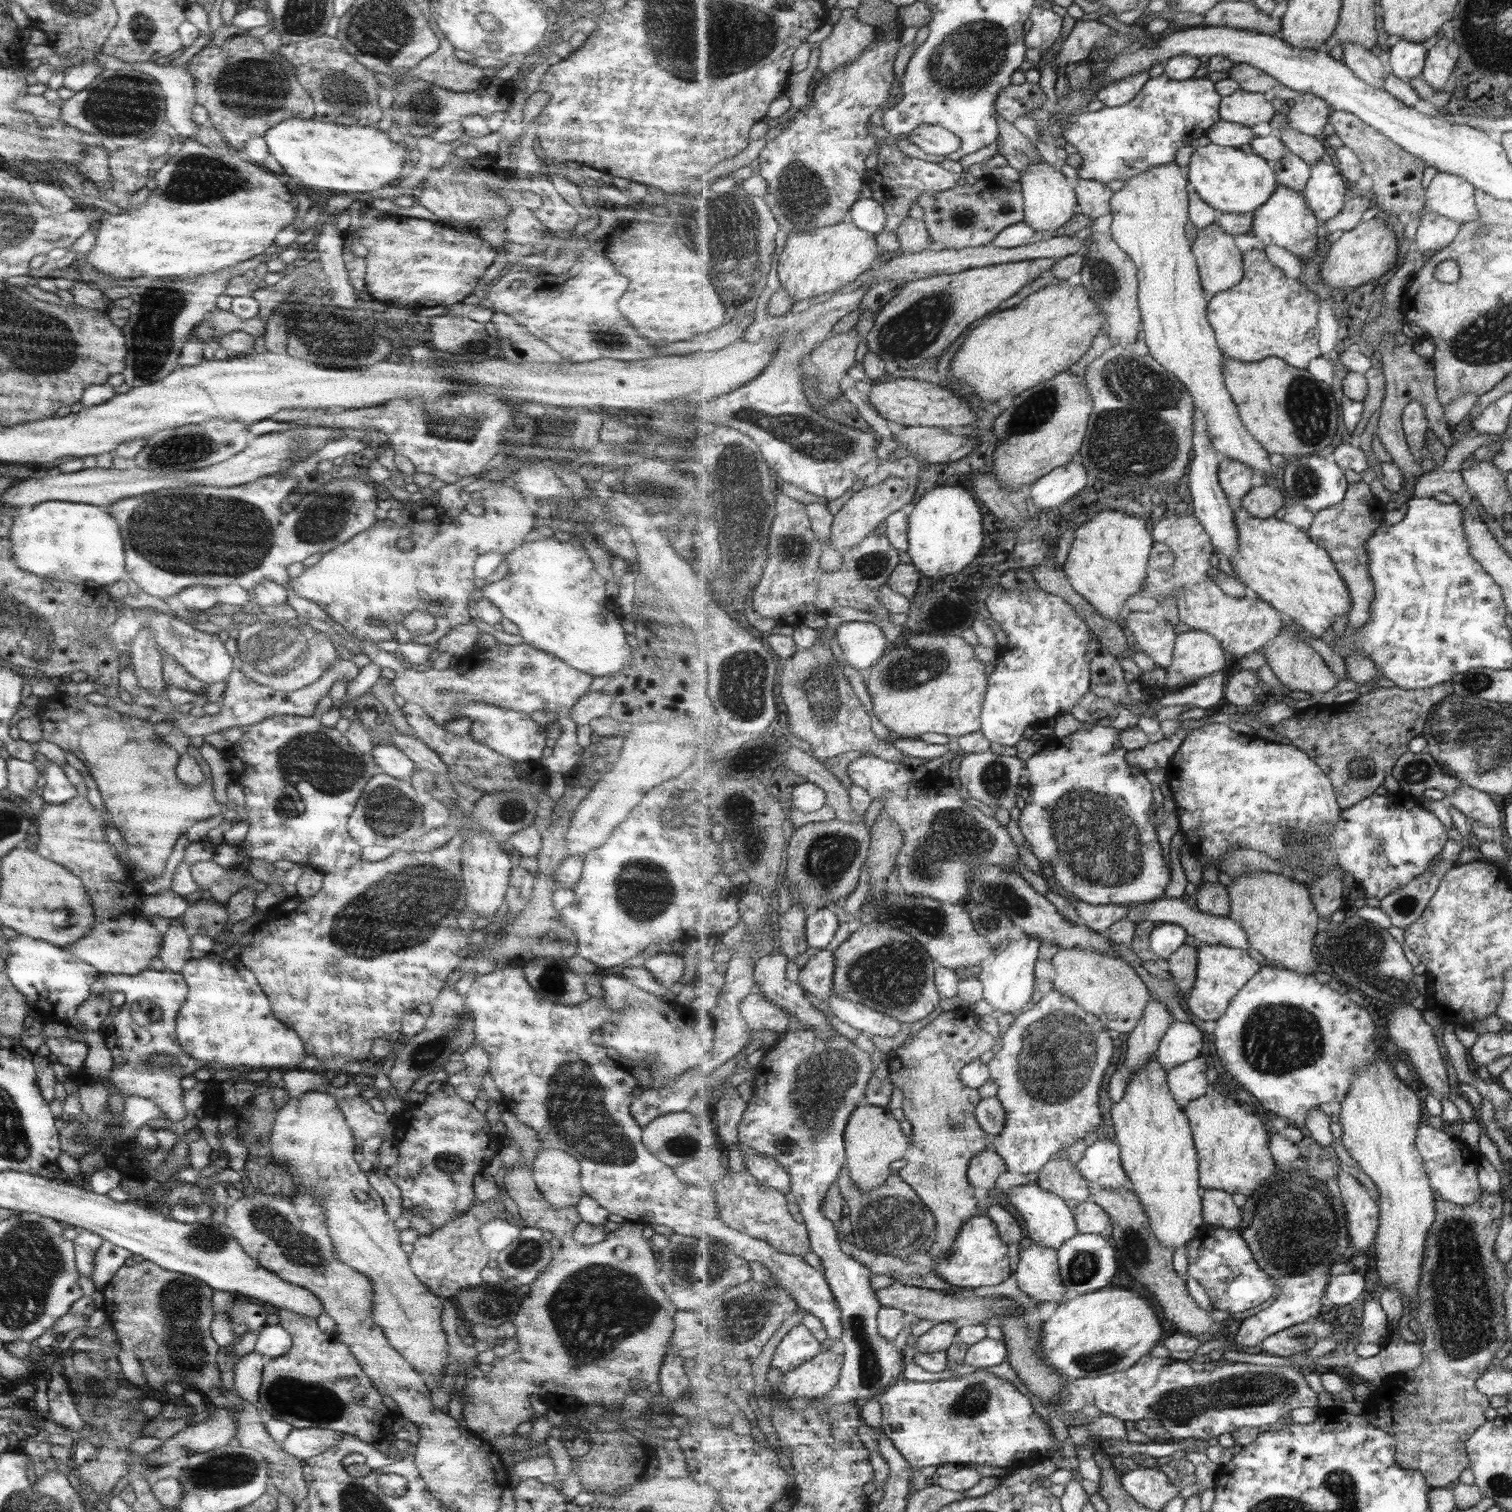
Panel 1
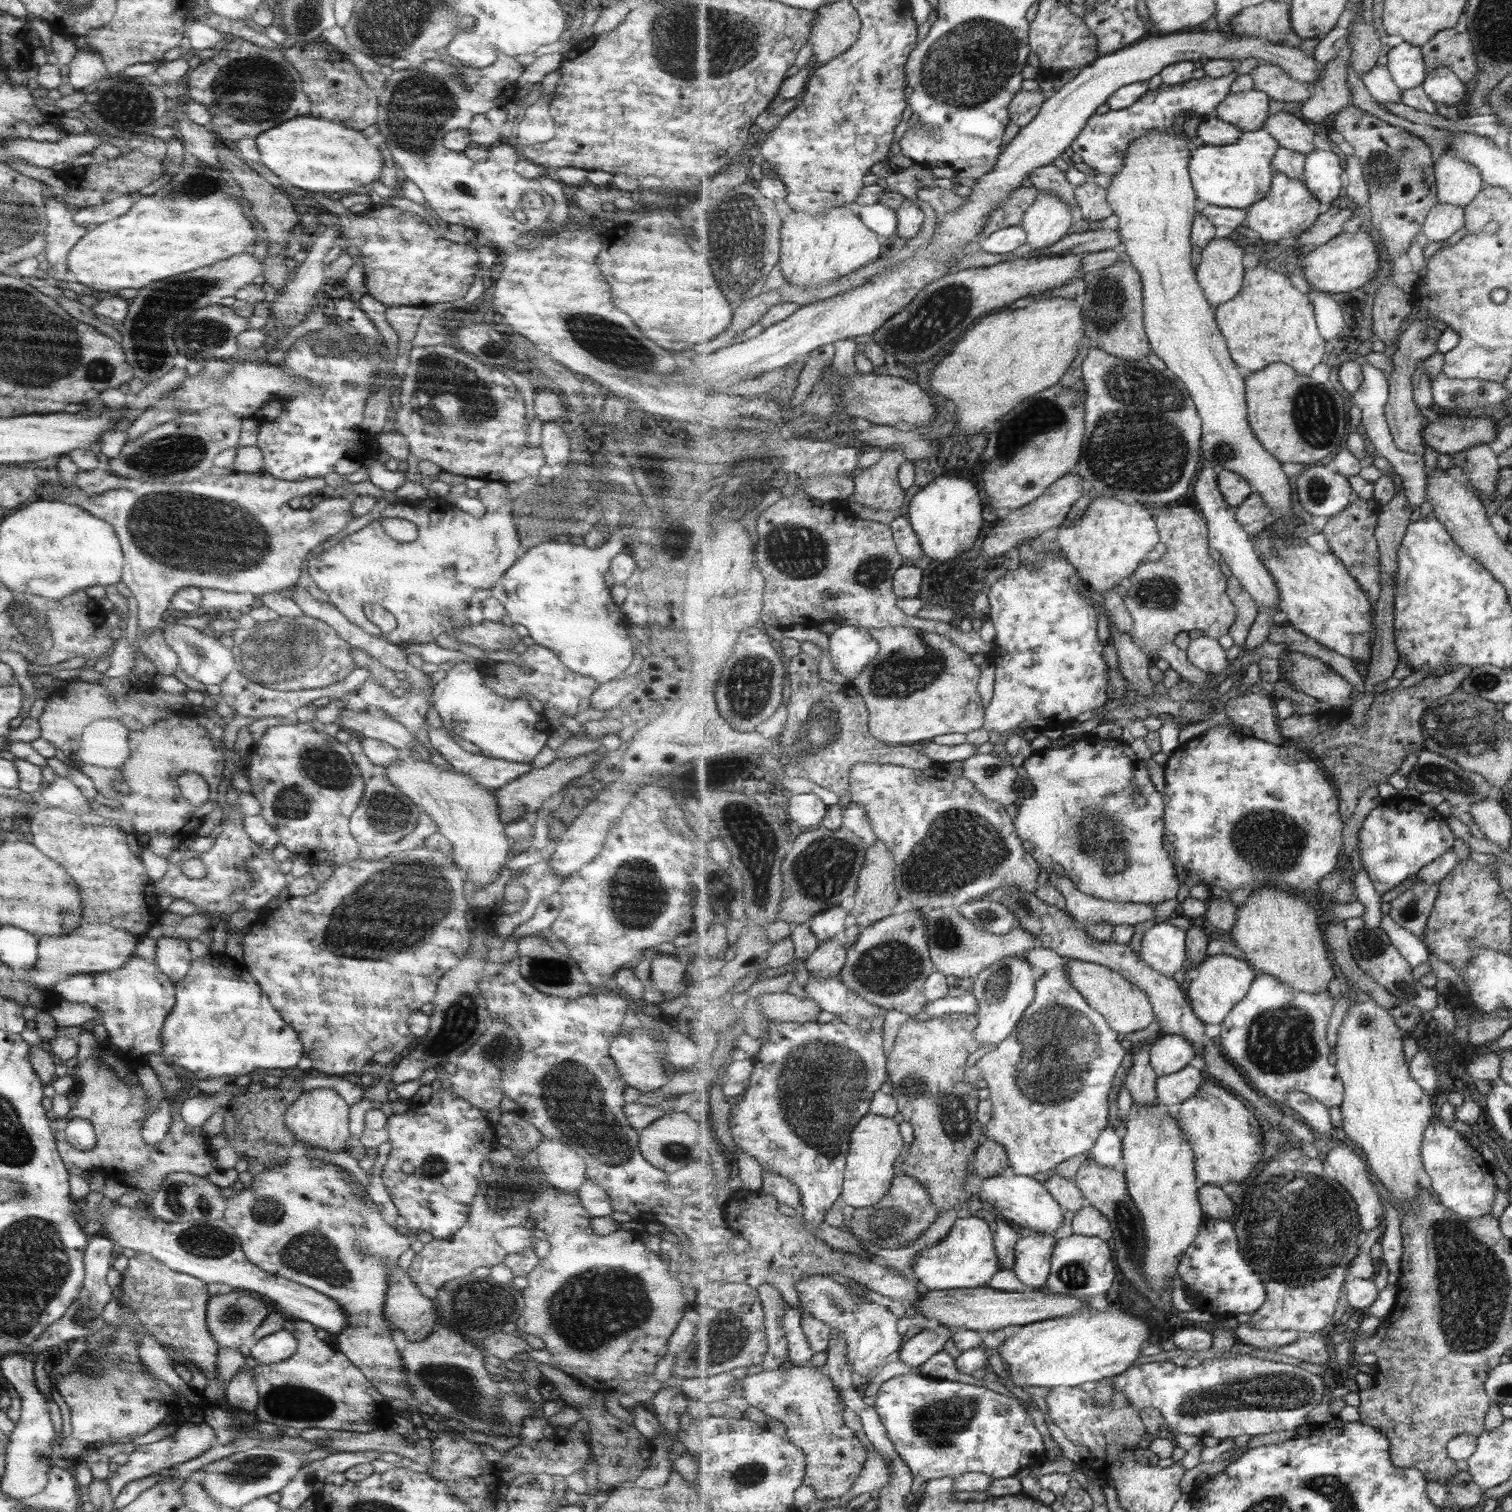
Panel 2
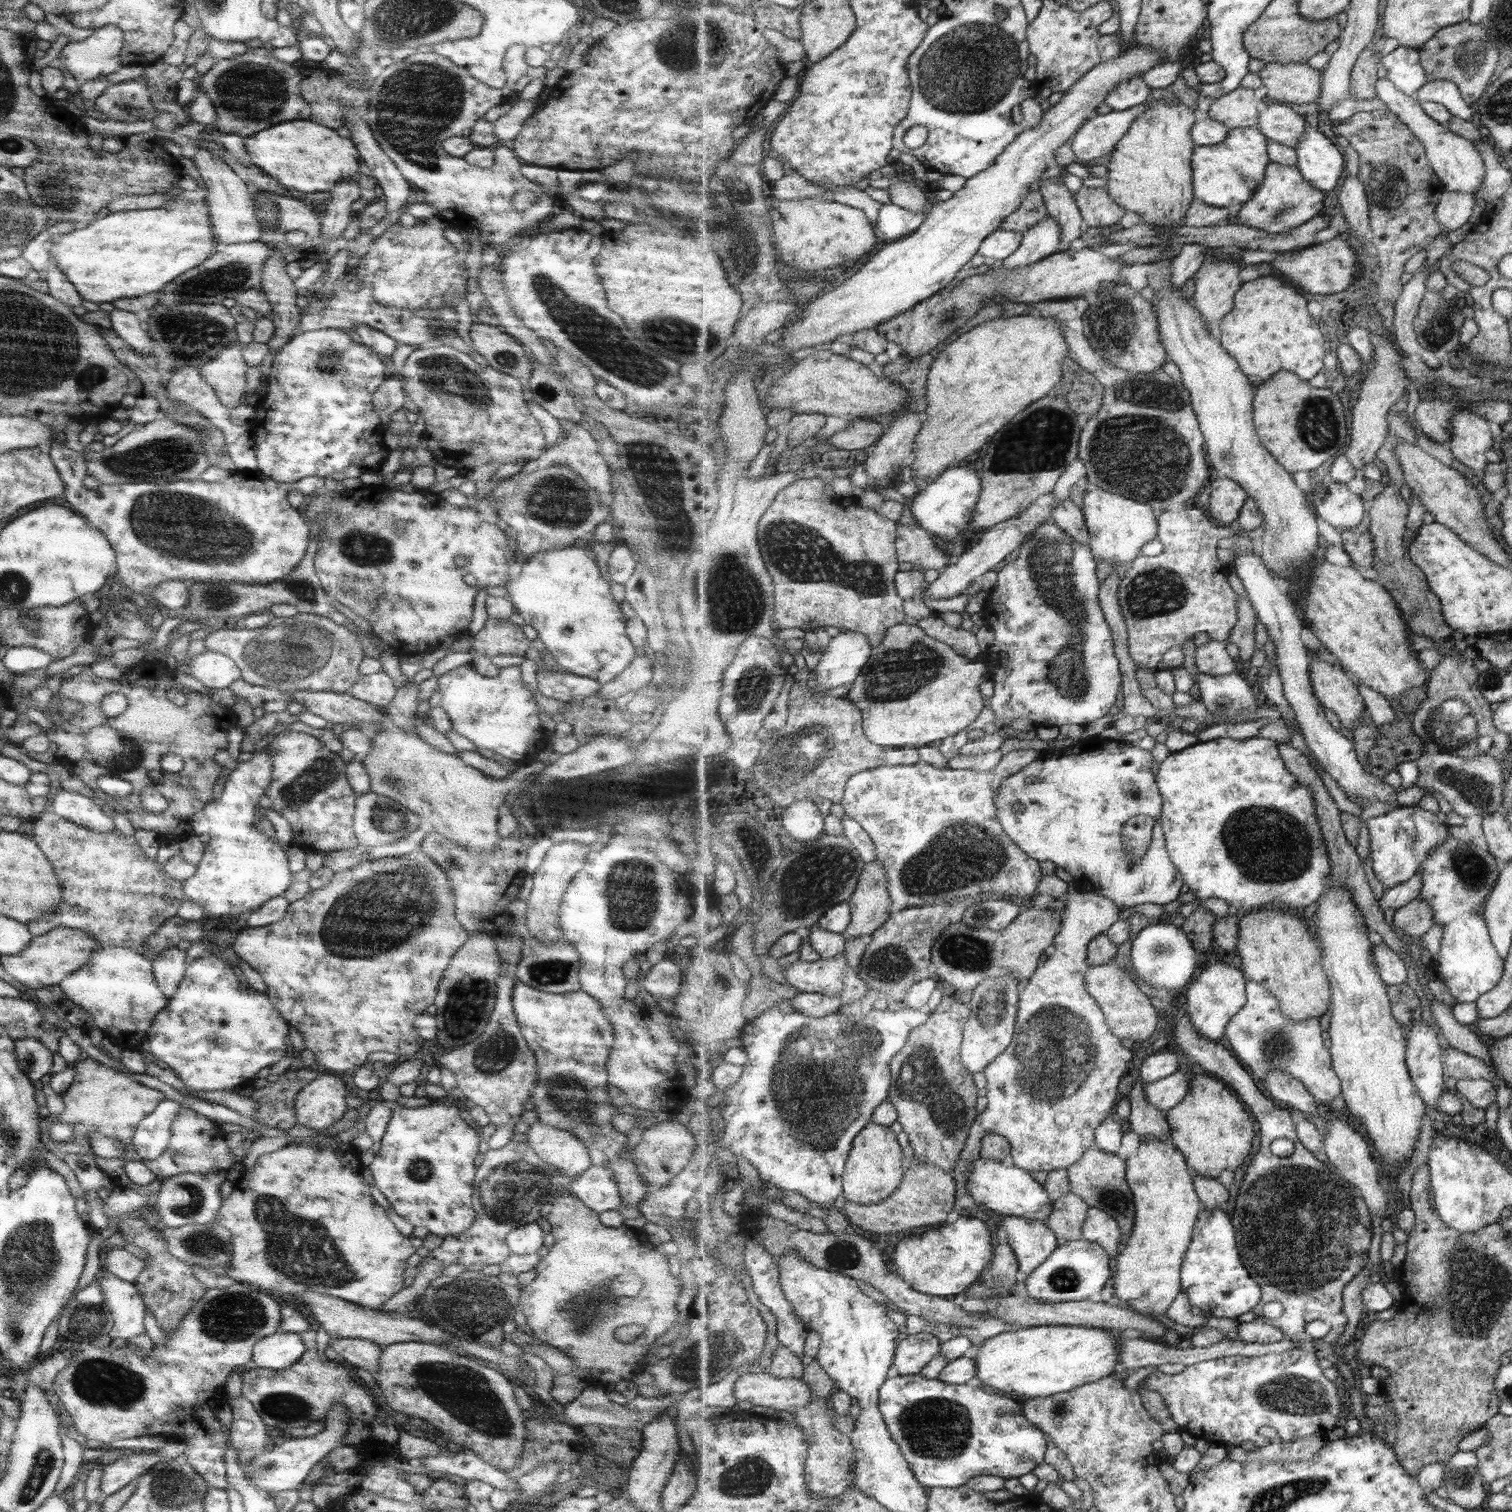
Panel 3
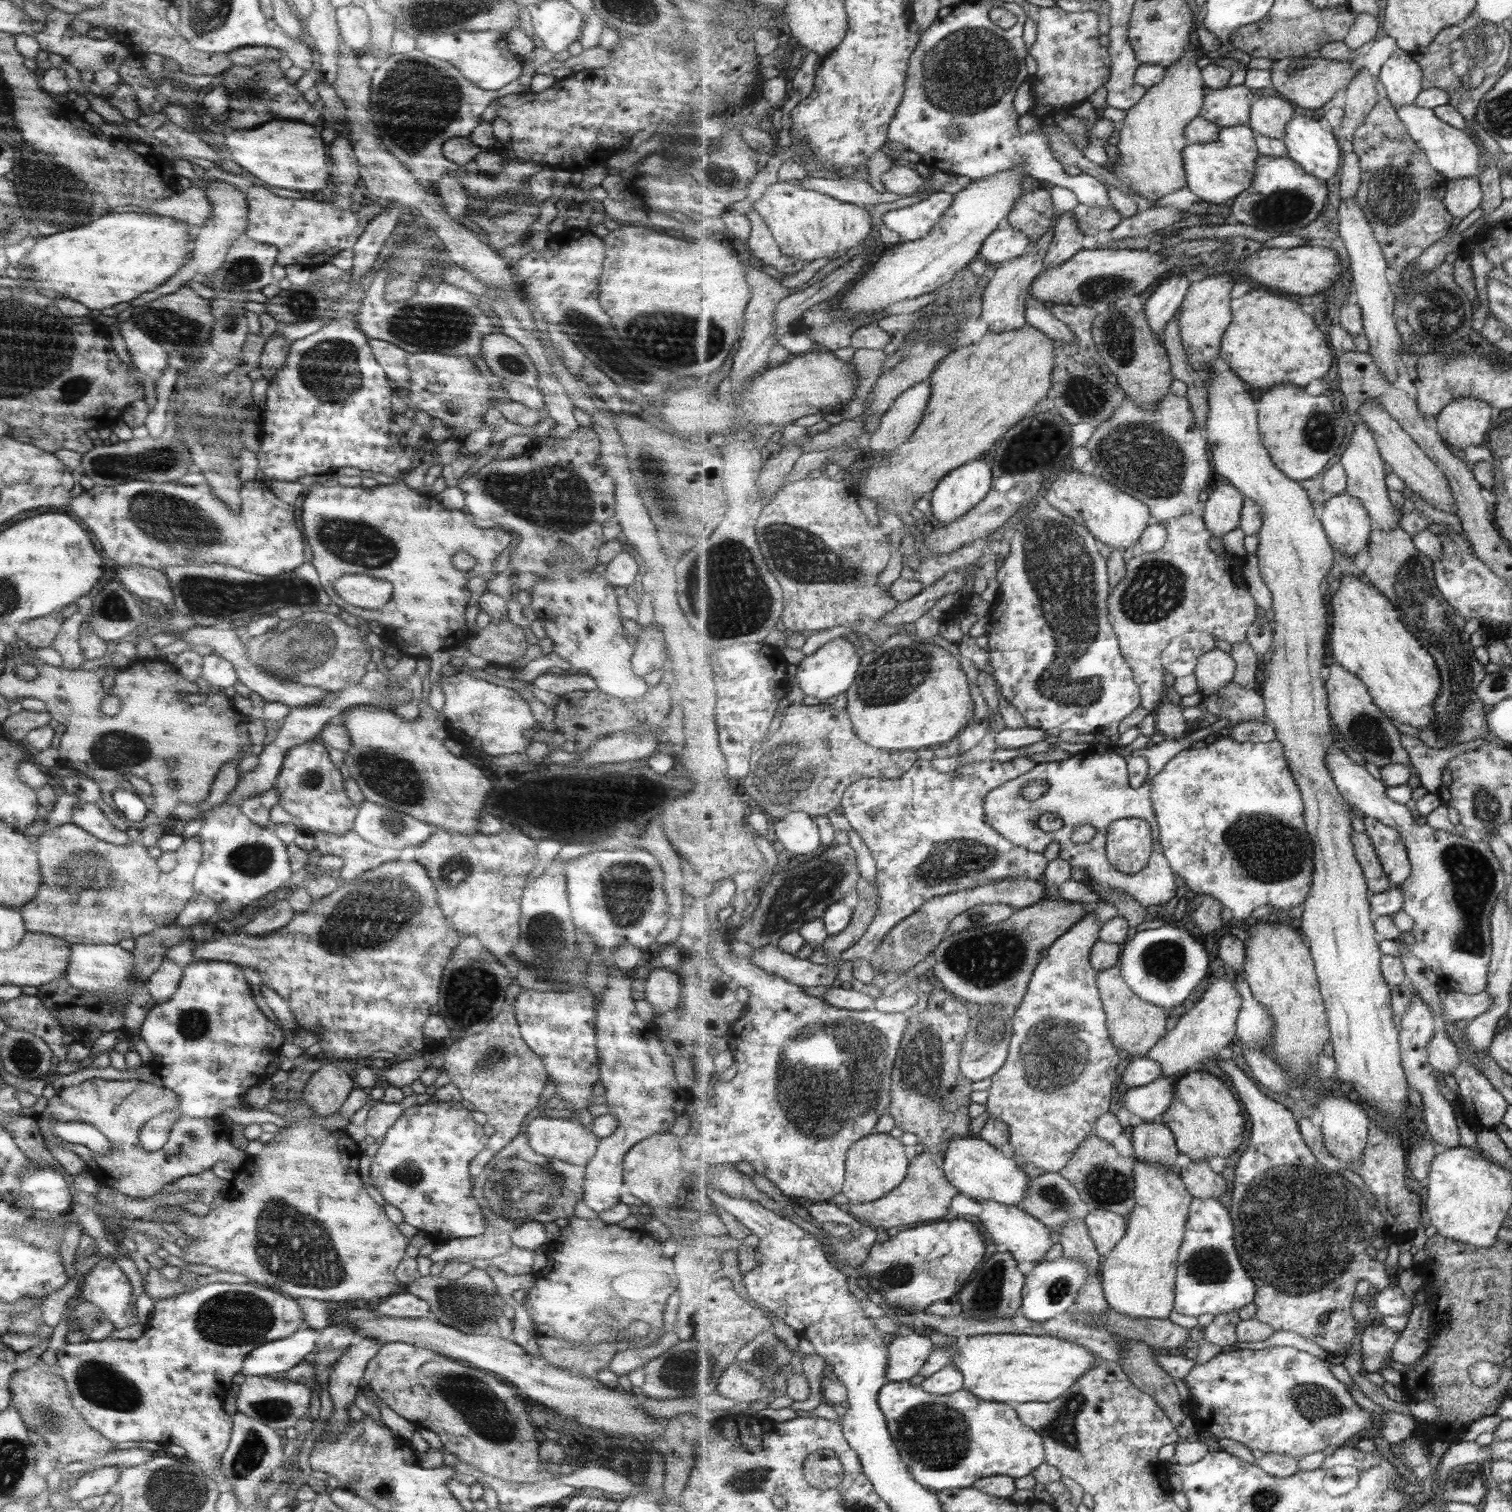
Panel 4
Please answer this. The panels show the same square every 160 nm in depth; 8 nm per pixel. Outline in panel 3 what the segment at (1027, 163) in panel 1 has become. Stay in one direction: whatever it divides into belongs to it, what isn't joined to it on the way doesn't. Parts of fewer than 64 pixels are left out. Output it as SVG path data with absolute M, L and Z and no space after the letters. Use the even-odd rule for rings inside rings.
M1046 178L1041 179L1038 184L1045 198L1048 214L1062 226L1062 245L1065 245L1063 250L1069 250L1065 249L1066 245L1075 238L1082 238L1086 228L1082 210L1063 179Z

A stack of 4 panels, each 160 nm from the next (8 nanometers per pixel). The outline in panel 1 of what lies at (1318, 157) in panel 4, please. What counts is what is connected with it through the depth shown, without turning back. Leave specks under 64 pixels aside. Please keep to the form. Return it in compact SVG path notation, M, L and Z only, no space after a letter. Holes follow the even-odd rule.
M1321 161L1312 165L1311 178L1302 193L1315 216L1325 224L1346 208L1350 187L1338 166Z

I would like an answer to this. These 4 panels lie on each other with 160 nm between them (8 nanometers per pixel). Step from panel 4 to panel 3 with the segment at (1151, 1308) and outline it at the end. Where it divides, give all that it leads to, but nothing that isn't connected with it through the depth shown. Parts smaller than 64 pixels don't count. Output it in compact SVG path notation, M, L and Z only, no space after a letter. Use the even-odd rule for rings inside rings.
M1137 1078L1129 1093L1131 1113L1126 1120L1126 1125L1131 1125L1139 1134L1140 1145L1138 1152L1127 1160L1126 1181L1134 1194L1136 1204L1136 1225L1134 1232L1129 1235L1129 1240L1123 1251L1113 1258L1116 1272L1114 1278L1114 1298L1123 1300L1141 1312L1143 1315L1167 1314L1173 1300L1181 1294L1182 1264L1188 1249L1194 1241L1194 1230L1198 1216L1206 1208L1194 1185L1194 1176L1189 1170L1185 1154L1171 1140L1171 1129L1166 1111L1153 1106L1147 1098L1145 1081Z

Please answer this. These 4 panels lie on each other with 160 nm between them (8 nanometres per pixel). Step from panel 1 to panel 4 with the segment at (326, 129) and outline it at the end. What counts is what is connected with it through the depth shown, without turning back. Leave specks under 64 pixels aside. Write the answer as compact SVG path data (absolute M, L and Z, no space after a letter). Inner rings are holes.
M273 121L258 125L255 130L230 130L223 133L223 146L230 150L230 159L267 186L315 192L330 181L330 157L326 154L329 144L323 143L311 125L293 121Z

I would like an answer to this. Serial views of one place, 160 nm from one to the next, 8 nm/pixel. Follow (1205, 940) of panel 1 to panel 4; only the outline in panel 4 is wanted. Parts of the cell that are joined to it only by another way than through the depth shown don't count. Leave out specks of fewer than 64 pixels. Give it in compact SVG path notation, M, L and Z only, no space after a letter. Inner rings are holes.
M1091 911L1079 924L1072 926L1059 941L1055 942L1051 949L1048 949L1041 961L1038 962L1038 968L1035 969L1034 976L1030 980L1029 988L1024 996L1022 1005L1015 1010L1012 1022L1014 1027L1013 1042L1011 1042L1011 1054L1003 1068L991 1076L991 1090L988 1090L985 1107L987 1108L988 1118L998 1118L1006 1122L1010 1128L1010 1144L1014 1147L1014 1160L1019 1163L1033 1163L1033 1165L1042 1168L1046 1173L1060 1173L1071 1161L1071 1157L1078 1150L1079 1146L1091 1136L1095 1130L1097 1120L1104 1114L1107 1114L1113 1106L1113 1090L1115 1090L1115 1080L1119 1078L1117 1066L1121 1064L1119 1050L1115 1046L1114 1040L1110 1037L1110 1030L1107 1027L1107 1014L1104 1010L1104 1004L1101 1000L1100 990L1097 984L1098 970L1091 964L1091 950L1100 940L1102 931L1099 918Z

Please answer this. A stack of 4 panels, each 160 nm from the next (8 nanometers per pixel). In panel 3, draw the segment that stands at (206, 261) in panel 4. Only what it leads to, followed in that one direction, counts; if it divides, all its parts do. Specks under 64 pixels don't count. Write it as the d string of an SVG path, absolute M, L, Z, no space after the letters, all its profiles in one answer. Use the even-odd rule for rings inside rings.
M198 148L192 161L205 184L202 200L206 204L210 227L218 245L257 241L260 238L260 224L254 215L253 199L247 182L241 180L221 157L206 149Z

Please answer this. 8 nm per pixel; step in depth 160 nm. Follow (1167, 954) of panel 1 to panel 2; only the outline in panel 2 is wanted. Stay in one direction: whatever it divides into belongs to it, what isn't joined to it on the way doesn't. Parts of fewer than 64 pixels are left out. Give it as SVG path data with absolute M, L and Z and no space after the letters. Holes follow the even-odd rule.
M1160 922L1143 937L1140 959L1145 959L1156 971L1171 977L1186 963L1186 937L1187 931Z

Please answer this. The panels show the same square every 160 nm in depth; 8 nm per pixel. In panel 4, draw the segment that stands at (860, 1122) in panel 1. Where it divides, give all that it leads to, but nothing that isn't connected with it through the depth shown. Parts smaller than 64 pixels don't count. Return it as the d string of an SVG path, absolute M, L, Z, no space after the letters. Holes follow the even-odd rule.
M875 1133L862 1138L858 1143L852 1146L847 1154L846 1161L846 1184L842 1194L850 1203L866 1203L879 1200L886 1197L892 1190L898 1188L906 1180L909 1173L911 1160L907 1156L907 1145L901 1142L900 1137L894 1138L889 1133Z

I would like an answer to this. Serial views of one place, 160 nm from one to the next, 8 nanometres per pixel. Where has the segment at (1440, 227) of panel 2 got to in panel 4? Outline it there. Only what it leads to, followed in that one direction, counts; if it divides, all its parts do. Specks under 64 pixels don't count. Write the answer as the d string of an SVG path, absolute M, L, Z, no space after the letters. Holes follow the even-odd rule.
M1479 175L1450 180L1445 191L1444 202L1455 219L1469 216L1482 205L1484 194Z

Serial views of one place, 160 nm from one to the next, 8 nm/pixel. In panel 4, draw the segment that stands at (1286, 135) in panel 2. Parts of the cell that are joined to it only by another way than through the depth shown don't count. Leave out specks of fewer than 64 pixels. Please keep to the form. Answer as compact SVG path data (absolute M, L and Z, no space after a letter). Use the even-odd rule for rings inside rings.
M1281 96L1257 98L1251 109L1249 126L1258 134L1284 140L1288 124L1296 117L1291 101Z

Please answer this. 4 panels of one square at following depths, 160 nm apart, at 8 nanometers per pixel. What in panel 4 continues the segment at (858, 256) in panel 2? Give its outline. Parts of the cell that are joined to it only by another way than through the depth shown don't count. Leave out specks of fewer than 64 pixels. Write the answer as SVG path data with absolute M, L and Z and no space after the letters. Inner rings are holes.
M777 180L763 192L753 208L765 219L780 249L801 260L827 258L863 244L872 234L872 213L865 207L840 202L822 192L803 188L799 182Z

